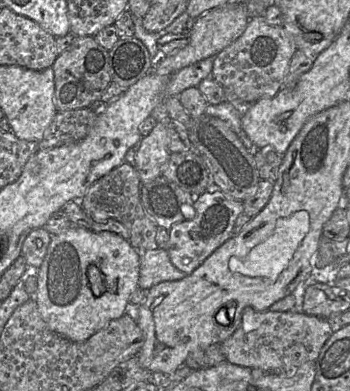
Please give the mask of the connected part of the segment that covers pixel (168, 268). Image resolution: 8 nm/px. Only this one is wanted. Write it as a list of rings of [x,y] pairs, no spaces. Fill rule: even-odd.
[[[155,248],[140,254],[139,288],[149,290],[164,281],[177,281],[187,276],[171,262],[166,249]]]

